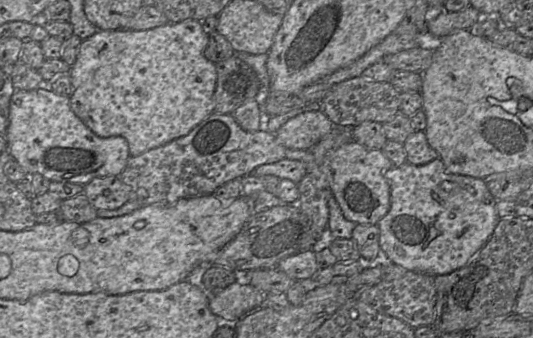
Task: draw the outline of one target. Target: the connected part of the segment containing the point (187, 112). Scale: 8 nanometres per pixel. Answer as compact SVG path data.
M193 19L177 23L167 23L147 30L98 30L95 34L82 41L77 59L71 66L71 110L97 136L102 138L121 136L125 138L128 142L130 156L138 156L143 152L163 146L179 137L187 135L202 120L214 112L217 72L216 64L208 60L204 55L204 51L209 43L208 35L204 32L201 22Z

